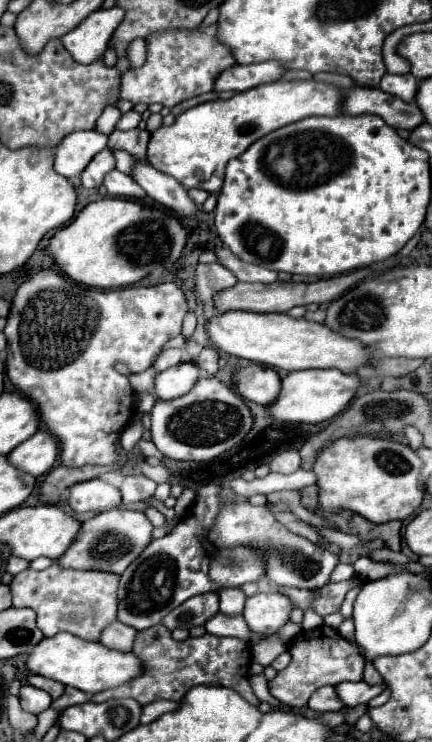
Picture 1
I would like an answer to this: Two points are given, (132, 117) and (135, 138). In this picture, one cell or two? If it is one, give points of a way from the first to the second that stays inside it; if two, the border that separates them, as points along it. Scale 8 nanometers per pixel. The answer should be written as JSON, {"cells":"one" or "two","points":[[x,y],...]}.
{"cells":"two","points":[[117,128],[121,129],[122,131],[129,131],[130,129],[138,128]]}

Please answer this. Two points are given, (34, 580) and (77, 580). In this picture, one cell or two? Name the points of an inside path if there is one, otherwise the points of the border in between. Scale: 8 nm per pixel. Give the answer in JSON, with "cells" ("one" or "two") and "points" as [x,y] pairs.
{"cells":"one","points":[[56,586]]}

